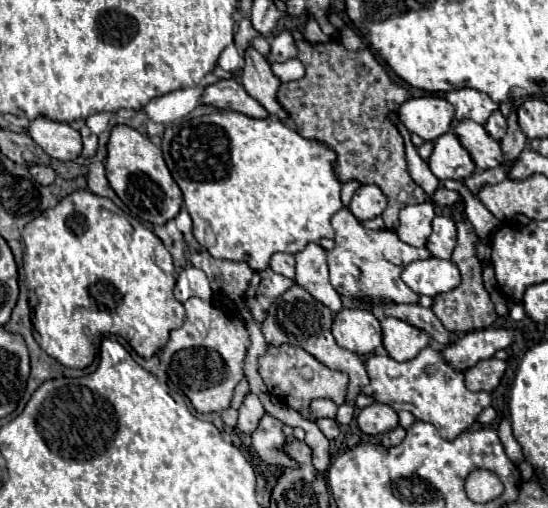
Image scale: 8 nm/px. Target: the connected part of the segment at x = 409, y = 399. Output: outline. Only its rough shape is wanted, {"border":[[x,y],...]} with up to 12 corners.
{"border":[[433,347],[371,355],[361,389],[447,441],[491,405]]}

